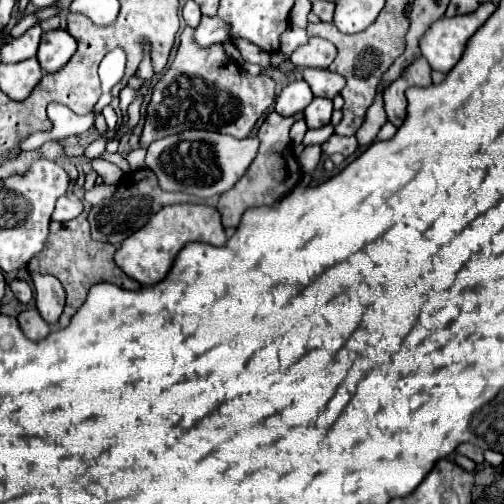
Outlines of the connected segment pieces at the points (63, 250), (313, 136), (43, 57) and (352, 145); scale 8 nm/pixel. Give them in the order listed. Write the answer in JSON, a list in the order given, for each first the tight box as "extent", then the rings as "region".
[{"extent":[27,216,141,328],"region":[[[77,216],[77,218],[67,220],[67,222],[51,222],[49,244],[39,256],[35,256],[27,264],[27,270],[29,272],[39,272],[39,274],[51,274],[51,276],[61,280],[61,284],[67,292],[67,304],[65,304],[65,310],[59,318],[57,328],[65,328],[69,324],[71,316],[79,310],[79,306],[83,304],[83,300],[85,300],[85,296],[87,296],[87,292],[93,284],[111,282],[111,284],[117,284],[119,288],[125,288],[125,290],[139,290],[141,288],[139,282],[125,276],[125,272],[115,264],[115,260],[113,260],[115,250],[117,250],[115,244],[95,242],[89,236],[89,226],[87,226],[85,216]]]},{"extent":[303,124,335,146],"region":[[[327,124],[323,128],[309,129],[305,138],[303,138],[303,146],[309,146],[309,144],[323,144],[331,134],[335,132],[335,126],[333,124]]]},{"extent":[37,30,77,72],"region":[[[51,30],[45,32],[41,38],[37,60],[43,72],[57,72],[69,62],[75,50],[77,50],[77,42],[67,30]]]},{"extent":[323,134,357,156],"region":[[[333,134],[325,144],[323,144],[323,150],[325,150],[325,154],[327,156],[331,156],[331,154],[343,154],[343,156],[349,156],[349,154],[353,154],[355,150],[357,150],[357,140],[355,140],[355,136],[339,136],[339,134]]]}]

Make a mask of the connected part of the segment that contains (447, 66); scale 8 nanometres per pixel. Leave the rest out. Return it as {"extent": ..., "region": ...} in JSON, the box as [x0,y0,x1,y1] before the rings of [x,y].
{"extent":[419,2,497,74],"region":[[[485,2],[471,14],[439,18],[419,42],[421,56],[433,70],[447,74],[459,62],[469,38],[479,30],[479,26],[485,24],[495,8],[497,6],[493,2]]]}

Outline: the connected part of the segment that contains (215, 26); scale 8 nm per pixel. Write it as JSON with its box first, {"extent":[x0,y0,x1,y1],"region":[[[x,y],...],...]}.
{"extent":[195,16,229,46],"region":[[[203,16],[201,24],[195,30],[195,40],[201,46],[211,46],[211,44],[223,44],[229,40],[229,28],[225,20],[219,20],[219,16]]]}

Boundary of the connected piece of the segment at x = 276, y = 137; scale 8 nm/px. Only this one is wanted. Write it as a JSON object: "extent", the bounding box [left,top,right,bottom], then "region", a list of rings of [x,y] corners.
{"extent":[217,112,303,228],"region":[[[269,112],[265,122],[261,124],[257,138],[261,140],[259,146],[259,154],[253,160],[253,164],[249,166],[249,170],[245,172],[245,176],[225,194],[221,194],[217,210],[221,214],[221,222],[225,228],[237,228],[241,222],[241,216],[247,208],[257,208],[257,206],[271,206],[273,202],[277,202],[279,198],[283,198],[287,192],[291,192],[297,182],[301,180],[301,166],[297,162],[297,158],[293,156],[291,150],[291,138],[289,138],[289,128],[295,120],[303,118],[303,114],[295,114],[295,116],[281,116],[277,112]]]}

